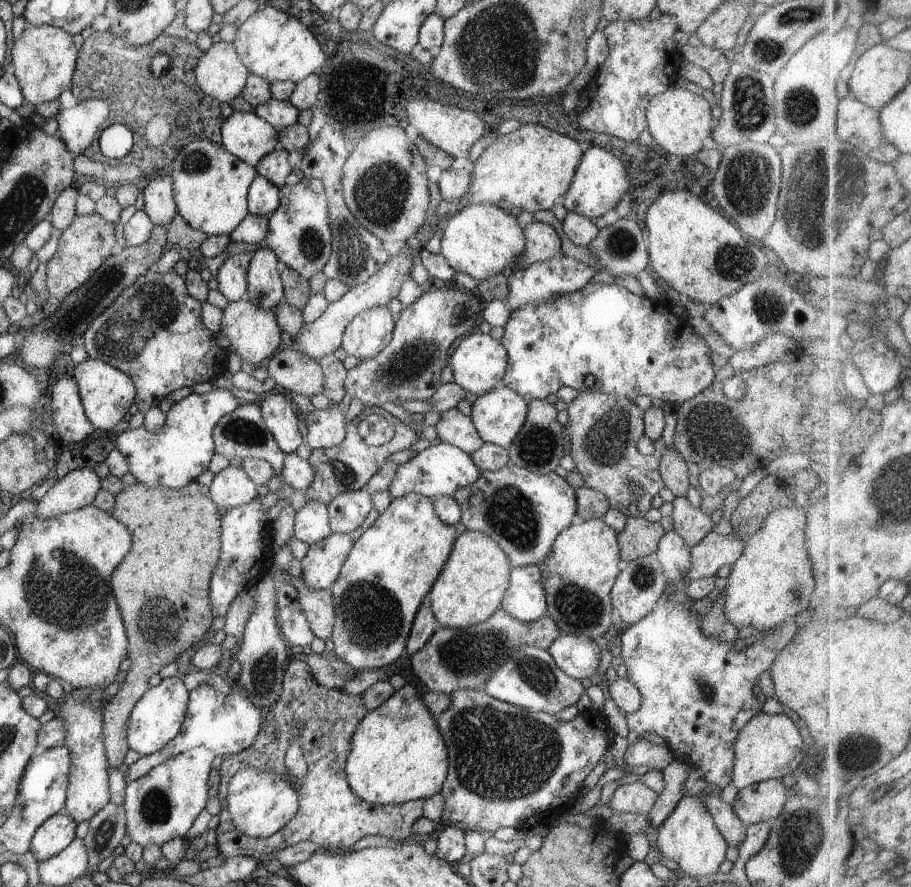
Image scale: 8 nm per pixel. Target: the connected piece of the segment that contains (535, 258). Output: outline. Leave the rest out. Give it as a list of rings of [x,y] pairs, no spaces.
[[[532,221],[523,228],[525,255],[530,262],[544,262],[561,252],[563,241],[550,224]]]

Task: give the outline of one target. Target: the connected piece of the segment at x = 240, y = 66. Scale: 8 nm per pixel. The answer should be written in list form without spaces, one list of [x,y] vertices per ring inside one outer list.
[[[226,41],[213,43],[193,71],[195,84],[204,94],[228,103],[241,94],[250,73],[233,43]]]

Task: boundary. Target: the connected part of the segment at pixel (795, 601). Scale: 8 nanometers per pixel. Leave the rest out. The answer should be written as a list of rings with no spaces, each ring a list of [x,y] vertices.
[[[796,507],[773,510],[764,524],[744,541],[742,556],[727,576],[724,614],[737,629],[754,626],[756,632],[779,626],[787,618],[807,614],[816,580],[805,547],[806,511]]]

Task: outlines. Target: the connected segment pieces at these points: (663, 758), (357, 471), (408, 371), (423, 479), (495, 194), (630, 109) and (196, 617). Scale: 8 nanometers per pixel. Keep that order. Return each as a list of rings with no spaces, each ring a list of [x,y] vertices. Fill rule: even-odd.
[[[639,737],[636,742],[628,745],[624,758],[625,762],[632,766],[648,766],[662,770],[674,760],[674,754],[667,745],[654,744],[644,737]]]
[[[361,412],[358,418],[354,418],[346,423],[346,434],[342,442],[337,445],[325,448],[314,449],[312,454],[307,458],[307,461],[312,465],[315,475],[310,486],[303,491],[305,498],[310,501],[318,501],[327,505],[337,494],[341,492],[357,491],[366,488],[366,483],[384,466],[388,456],[398,452],[399,450],[409,449],[412,444],[415,444],[420,439],[420,434],[412,430],[410,426],[404,422],[386,416],[388,420],[392,420],[395,428],[394,438],[380,446],[370,446],[365,443],[365,440],[358,434],[358,423],[368,415],[368,412]]]
[[[452,282],[442,288],[426,287],[425,291],[408,306],[403,307],[400,318],[395,322],[392,338],[388,346],[371,359],[362,359],[357,366],[347,370],[343,385],[345,394],[354,400],[360,400],[365,407],[376,406],[383,402],[402,404],[404,400],[426,400],[442,386],[441,372],[449,364],[449,353],[456,343],[465,335],[476,332],[481,325],[482,312],[485,307],[481,296]]]
[[[440,443],[419,452],[406,463],[399,464],[396,478],[388,490],[394,497],[405,494],[418,493],[427,497],[446,495],[451,497],[454,492],[462,487],[476,482],[480,478],[481,470],[474,464],[472,457],[463,450],[448,443]]]
[[[538,123],[524,124],[514,132],[497,137],[474,162],[471,187],[464,198],[458,203],[442,200],[436,212],[429,214],[437,216],[437,225],[443,226],[441,218],[446,215],[449,218],[468,205],[492,204],[498,200],[504,200],[510,208],[522,208],[533,213],[550,210],[569,189],[586,149],[584,144]]]
[[[662,13],[659,18],[651,20],[650,17],[637,21],[612,21],[604,29],[609,55],[604,64],[597,70],[598,77],[581,92],[580,104],[569,112],[571,120],[576,120],[583,130],[592,130],[600,134],[610,134],[628,142],[636,140],[646,128],[646,108],[651,98],[665,93],[673,83],[678,84],[678,72],[681,66],[681,52],[674,42],[677,20],[671,15]]]
[[[196,480],[179,489],[151,487],[144,483],[128,485],[115,495],[115,505],[110,513],[128,528],[133,538],[130,552],[111,576],[111,589],[128,637],[126,657],[130,658],[130,668],[123,685],[103,710],[102,734],[107,761],[110,767],[118,767],[129,750],[127,730],[132,709],[151,687],[148,684],[150,676],[159,674],[162,667],[174,663],[182,652],[200,641],[211,626],[217,626],[209,597],[209,584],[221,553],[222,516],[209,497],[209,487]]]

